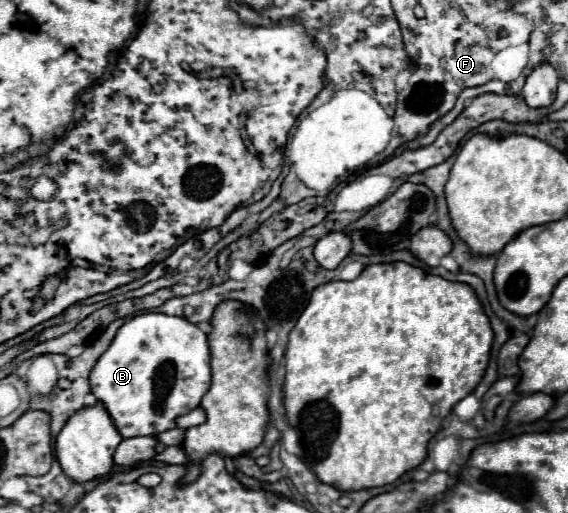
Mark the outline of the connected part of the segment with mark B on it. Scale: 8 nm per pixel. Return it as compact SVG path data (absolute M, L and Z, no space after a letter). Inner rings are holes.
M159 312L139 314L119 328L109 350L93 366L89 384L91 394L95 394L95 398L105 406L123 438L159 436L167 430L173 430L179 416L197 408L211 386L211 352L207 334L179 316L167 316Z

